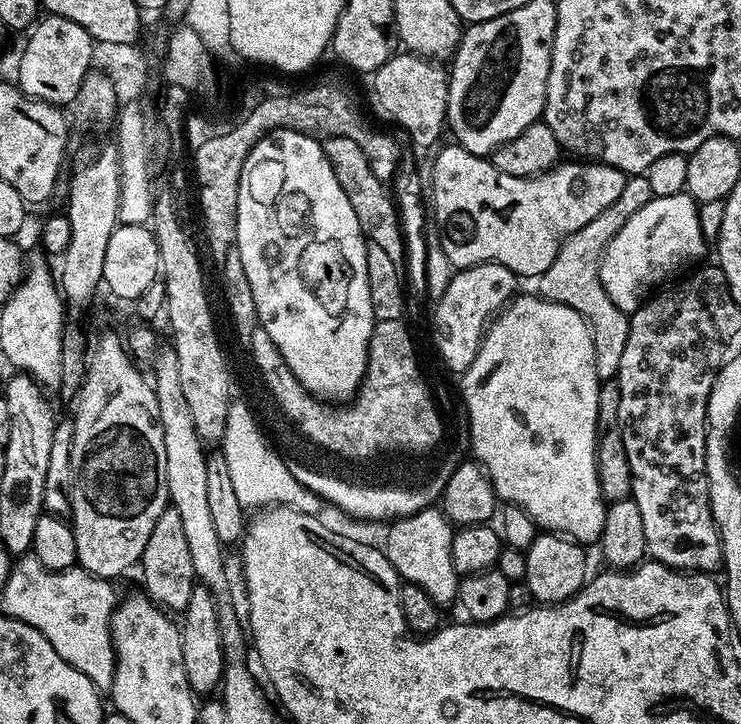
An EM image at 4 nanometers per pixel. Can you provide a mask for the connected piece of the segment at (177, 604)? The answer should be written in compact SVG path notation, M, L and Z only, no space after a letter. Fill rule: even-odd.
M169 506L162 510L162 514L158 514L158 522L154 522L154 530L146 542L146 550L140 556L138 568L144 571L142 588L146 595L165 610L171 610L176 614L183 613L198 581L194 574L194 566L190 563L190 549L186 543L186 533L182 530L182 517L178 515L178 510Z

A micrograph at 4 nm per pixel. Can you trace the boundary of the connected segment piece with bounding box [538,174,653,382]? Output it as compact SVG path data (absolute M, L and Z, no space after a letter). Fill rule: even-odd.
M647 175L628 176L626 186L622 186L622 194L618 194L617 200L610 202L610 206L606 206L606 210L602 210L602 214L597 214L591 222L586 222L582 230L574 230L574 234L570 234L570 238L562 242L558 258L550 262L550 266L546 266L546 270L538 277L538 292L541 297L576 310L588 323L594 342L597 378L601 382L613 379L622 362L622 350L626 350L626 338L630 334L630 316L610 300L603 288L599 276L600 261L611 239L652 198Z

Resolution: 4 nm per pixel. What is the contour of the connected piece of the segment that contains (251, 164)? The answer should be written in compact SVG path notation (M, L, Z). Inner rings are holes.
M275 128L267 132L250 150L240 175L238 186L238 214L236 215L236 243L234 250L242 258L242 270L246 270L246 282L250 282L250 290L254 294L257 306L258 324L270 334L270 342L282 354L288 369L302 382L302 386L313 396L319 396L328 402L347 402L356 395L360 384L364 381L364 371L368 368L368 343L372 337L372 327L378 323L371 305L370 285L367 281L367 243L364 231L360 228L358 214L354 214L354 206L350 206L350 198L346 198L346 190L338 182L330 162L324 157L323 143L317 137L307 136L289 128Z

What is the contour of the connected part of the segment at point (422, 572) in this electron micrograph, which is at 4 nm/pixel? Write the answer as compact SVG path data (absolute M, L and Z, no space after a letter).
M439 507L422 509L387 525L388 537L382 549L383 559L400 575L401 581L416 584L435 604L447 606L458 596L458 577L450 558L453 525Z

